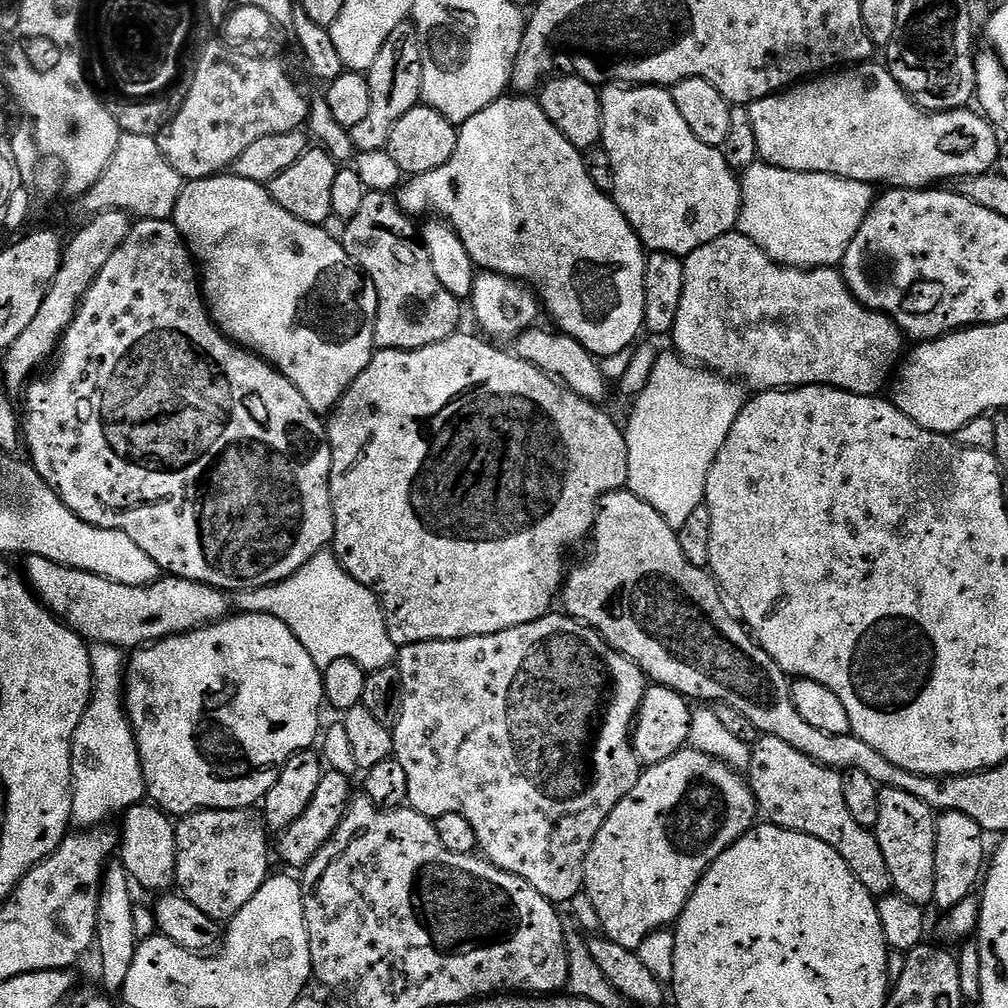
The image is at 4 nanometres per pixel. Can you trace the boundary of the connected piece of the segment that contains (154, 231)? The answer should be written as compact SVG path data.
M136 220L133 223L130 234L126 234L126 242L114 250L106 266L102 266L102 274L98 274L81 301L74 322L60 340L55 364L56 369L46 380L35 379L26 389L24 410L22 406L22 444L26 452L28 448L27 459L32 469L49 488L55 488L61 502L82 518L82 522L126 534L126 538L142 546L142 550L146 550L146 554L150 554L150 558L154 558L157 566L169 576L208 584L228 594L282 582L290 578L290 574L302 570L314 554L331 545L334 534L334 510L330 498L332 451L325 421L268 361L239 344L233 344L217 328L204 303L198 265L172 220Z

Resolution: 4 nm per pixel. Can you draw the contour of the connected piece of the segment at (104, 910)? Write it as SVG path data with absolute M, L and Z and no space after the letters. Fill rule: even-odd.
M111 863L104 873L103 882L100 886L99 914L96 919L96 939L94 941L96 951L100 956L100 970L102 972L102 984L107 993L121 993L124 989L126 977L133 965L137 935L134 934L134 908L135 899L130 894L132 887L131 877L125 871L122 864Z

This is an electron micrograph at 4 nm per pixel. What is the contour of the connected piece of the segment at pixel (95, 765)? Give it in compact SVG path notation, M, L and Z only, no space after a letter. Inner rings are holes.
M92 644L88 653L92 667L92 697L72 739L71 827L76 830L107 825L111 816L119 817L146 796L136 733L124 706L125 653L113 644Z

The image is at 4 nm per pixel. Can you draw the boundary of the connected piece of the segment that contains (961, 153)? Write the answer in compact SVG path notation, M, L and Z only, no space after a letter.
M876 63L821 74L747 105L759 159L795 172L821 172L873 186L921 190L939 185L939 180L955 182L962 176L977 176L996 168L998 133L979 111L956 108L953 112L926 112L903 92L883 63Z

